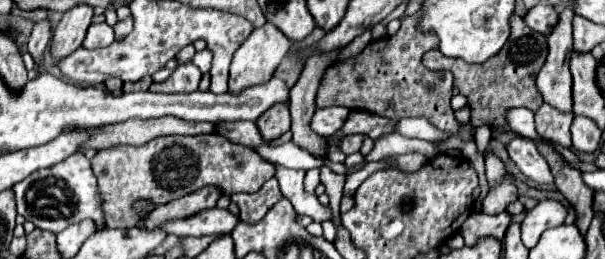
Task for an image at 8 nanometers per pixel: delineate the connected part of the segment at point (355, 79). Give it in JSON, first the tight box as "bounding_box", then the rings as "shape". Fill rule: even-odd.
{"bounding_box":[316,16,460,134],"shape":[[[404,16],[402,26],[394,36],[374,40],[356,58],[348,58],[330,66],[318,86],[316,108],[346,106],[354,110],[368,110],[372,114],[398,120],[404,116],[422,116],[442,132],[458,134],[460,126],[450,106],[452,72],[428,70],[422,64],[424,52],[438,48],[434,34],[422,34],[414,28],[414,18]]]}

